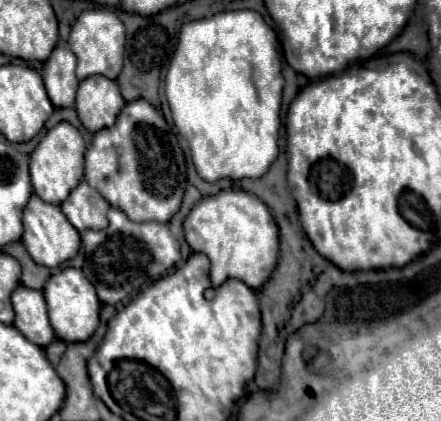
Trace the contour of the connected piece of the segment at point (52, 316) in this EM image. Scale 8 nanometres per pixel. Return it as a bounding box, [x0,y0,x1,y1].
[43,268,101,342]

